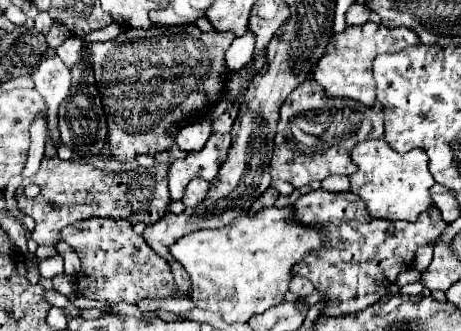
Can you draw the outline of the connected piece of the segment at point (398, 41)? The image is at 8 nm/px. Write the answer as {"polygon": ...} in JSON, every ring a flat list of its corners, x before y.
{"polygon":[[365,23,359,27,347,27,341,35,335,37,335,47,327,47,323,59,319,59,315,71,313,71,313,79,327,91,327,95,335,95,335,97,347,97,347,99,355,99,361,101,367,107,375,105,375,77,371,71,371,65,375,61,375,55,379,53,399,53,407,47,415,47,419,45,419,37,415,35,415,31,407,29,407,27,395,27,389,29,383,23]]}

